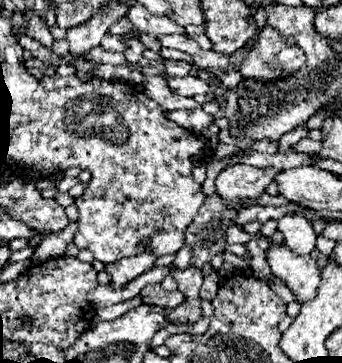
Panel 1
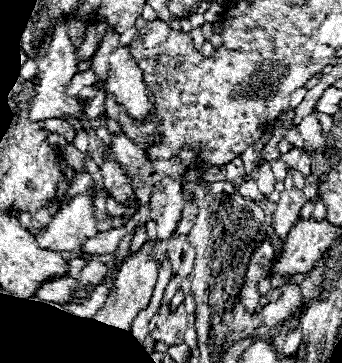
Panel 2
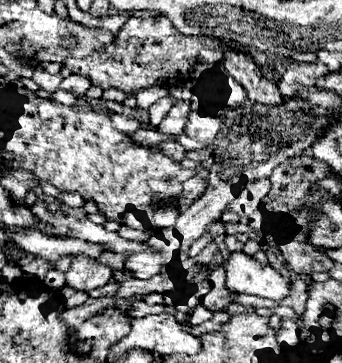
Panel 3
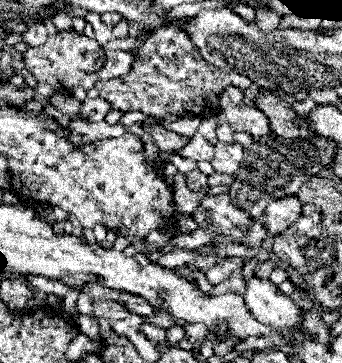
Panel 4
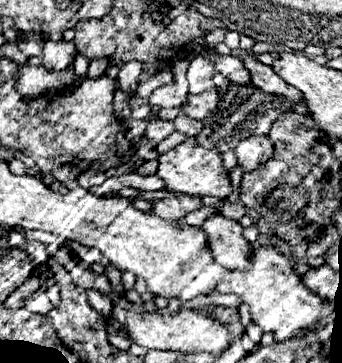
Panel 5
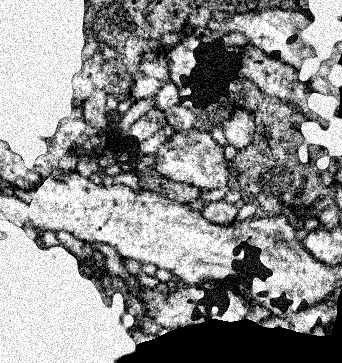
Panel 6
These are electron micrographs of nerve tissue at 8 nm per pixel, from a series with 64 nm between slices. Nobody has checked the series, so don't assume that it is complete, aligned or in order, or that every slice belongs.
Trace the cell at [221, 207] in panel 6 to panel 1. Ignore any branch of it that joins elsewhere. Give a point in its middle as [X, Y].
[302, 275]

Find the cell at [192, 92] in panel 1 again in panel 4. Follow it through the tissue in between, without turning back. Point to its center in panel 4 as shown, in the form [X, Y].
[226, 156]

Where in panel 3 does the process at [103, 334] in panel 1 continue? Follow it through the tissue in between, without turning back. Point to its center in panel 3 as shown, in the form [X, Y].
[160, 334]

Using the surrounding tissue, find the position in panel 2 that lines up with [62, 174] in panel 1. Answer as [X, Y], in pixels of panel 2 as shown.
[218, 28]

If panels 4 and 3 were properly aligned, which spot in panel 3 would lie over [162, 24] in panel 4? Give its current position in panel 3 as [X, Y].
[143, 5]

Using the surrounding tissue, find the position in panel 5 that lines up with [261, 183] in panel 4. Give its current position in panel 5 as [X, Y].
[228, 128]

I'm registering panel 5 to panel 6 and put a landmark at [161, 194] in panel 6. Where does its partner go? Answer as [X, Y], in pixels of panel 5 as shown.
[162, 203]

